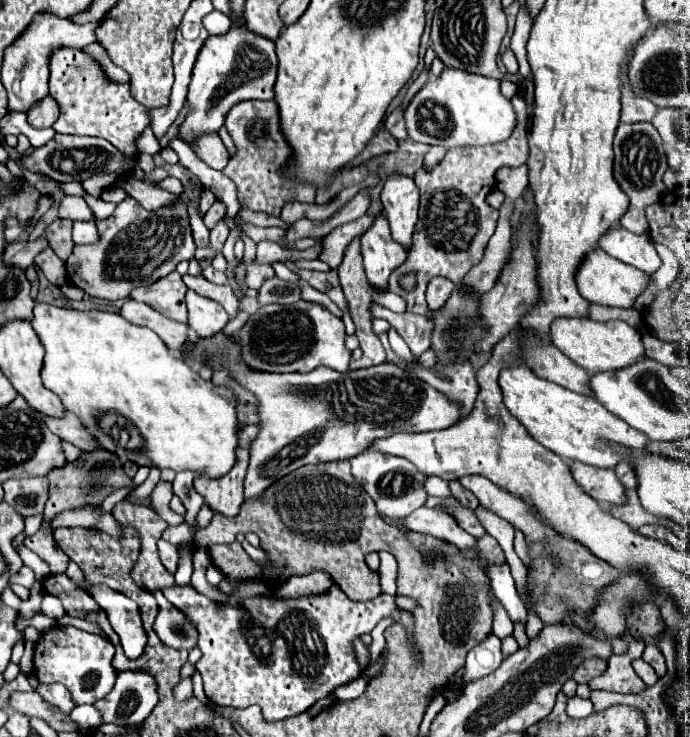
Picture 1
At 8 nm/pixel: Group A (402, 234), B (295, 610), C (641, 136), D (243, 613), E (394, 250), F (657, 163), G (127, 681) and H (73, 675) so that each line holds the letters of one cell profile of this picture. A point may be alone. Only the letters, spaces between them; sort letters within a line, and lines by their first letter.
A
B D
C F
E
G
H

